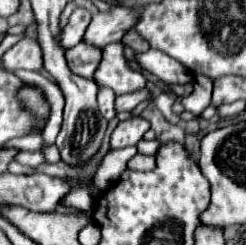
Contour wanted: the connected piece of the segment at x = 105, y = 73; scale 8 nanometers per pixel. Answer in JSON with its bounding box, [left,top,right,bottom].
[94,42,146,96]

